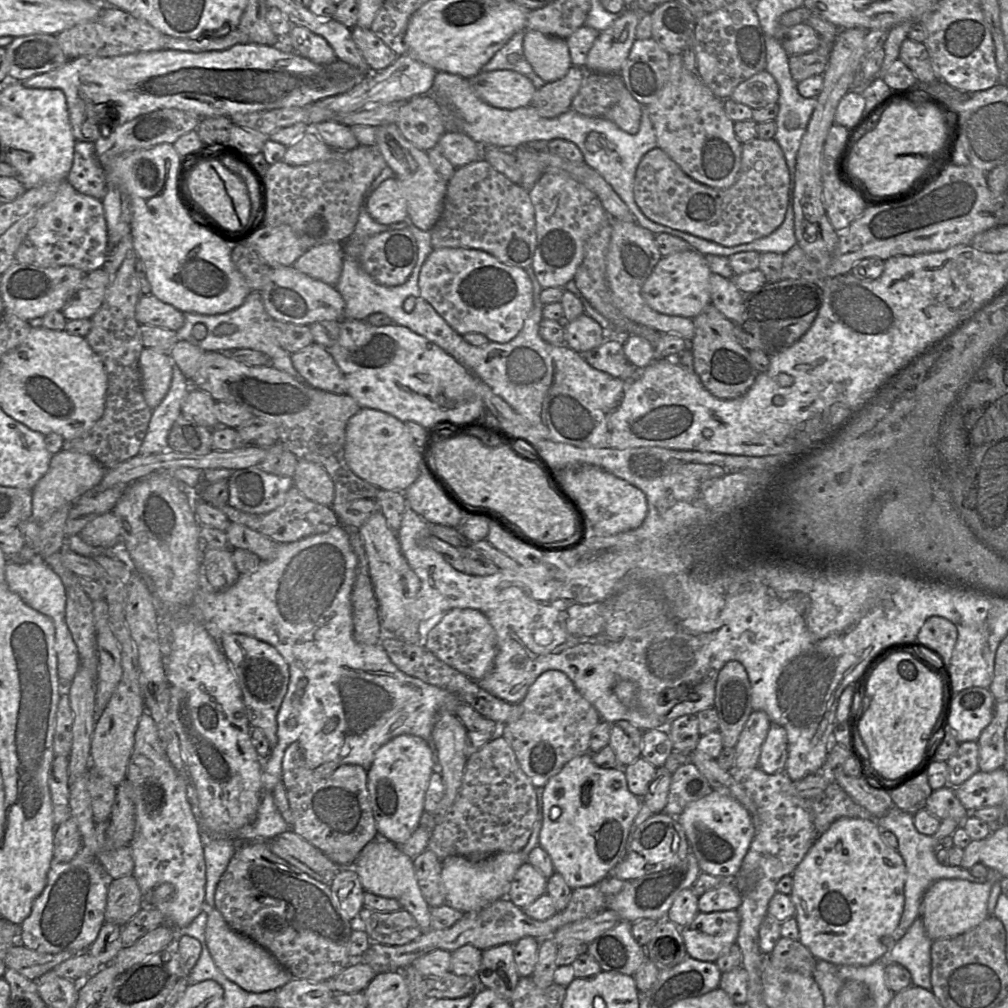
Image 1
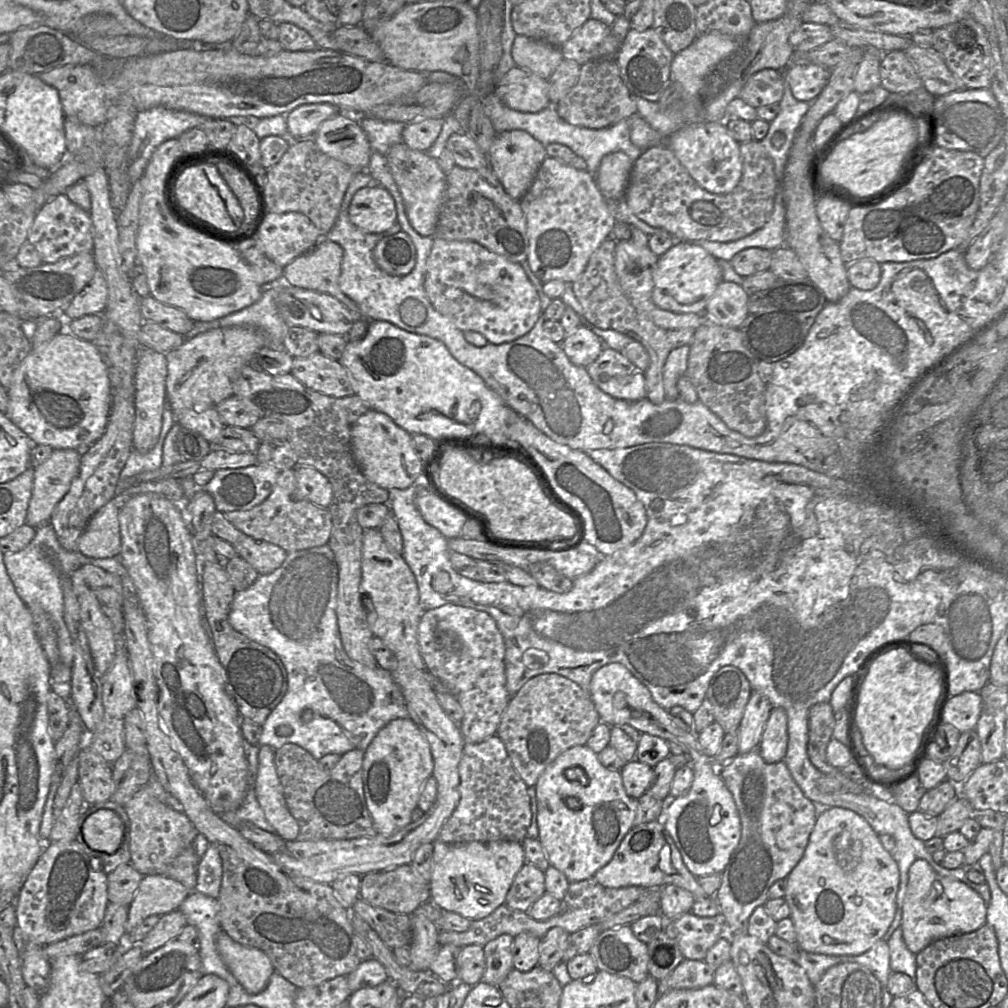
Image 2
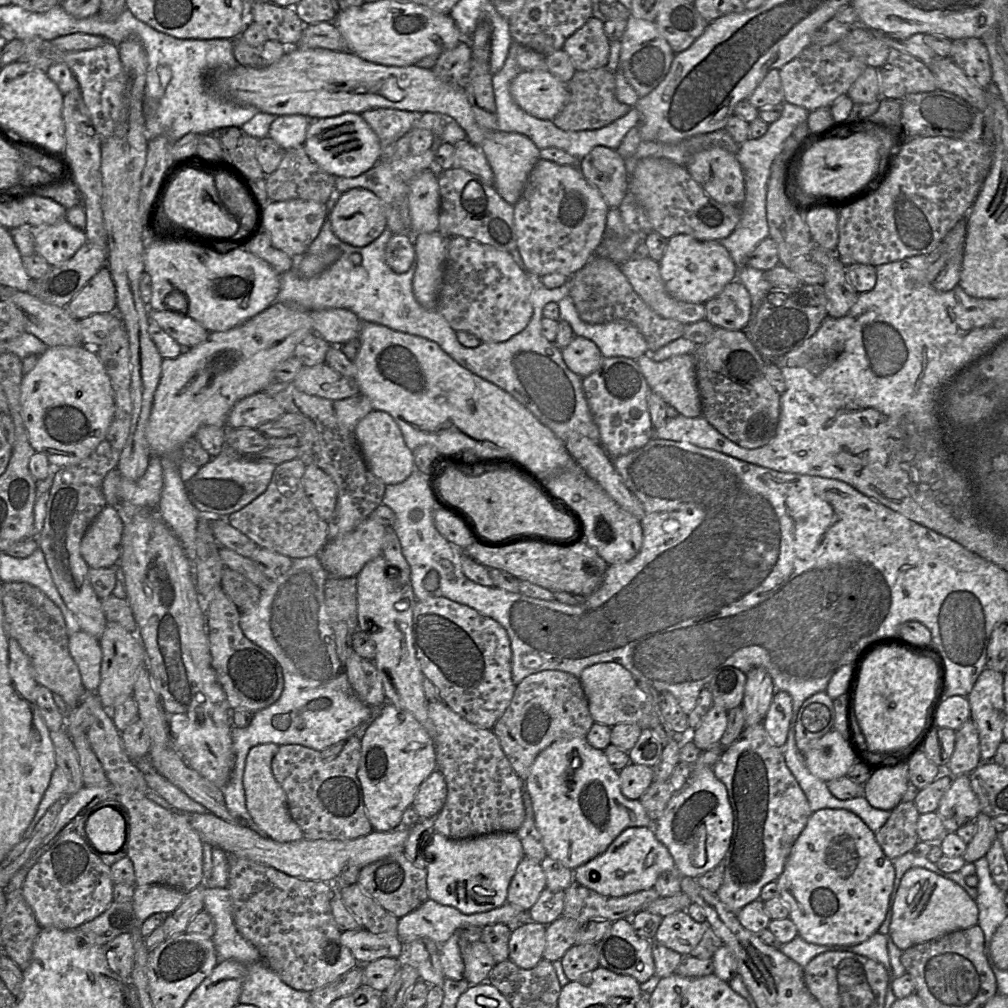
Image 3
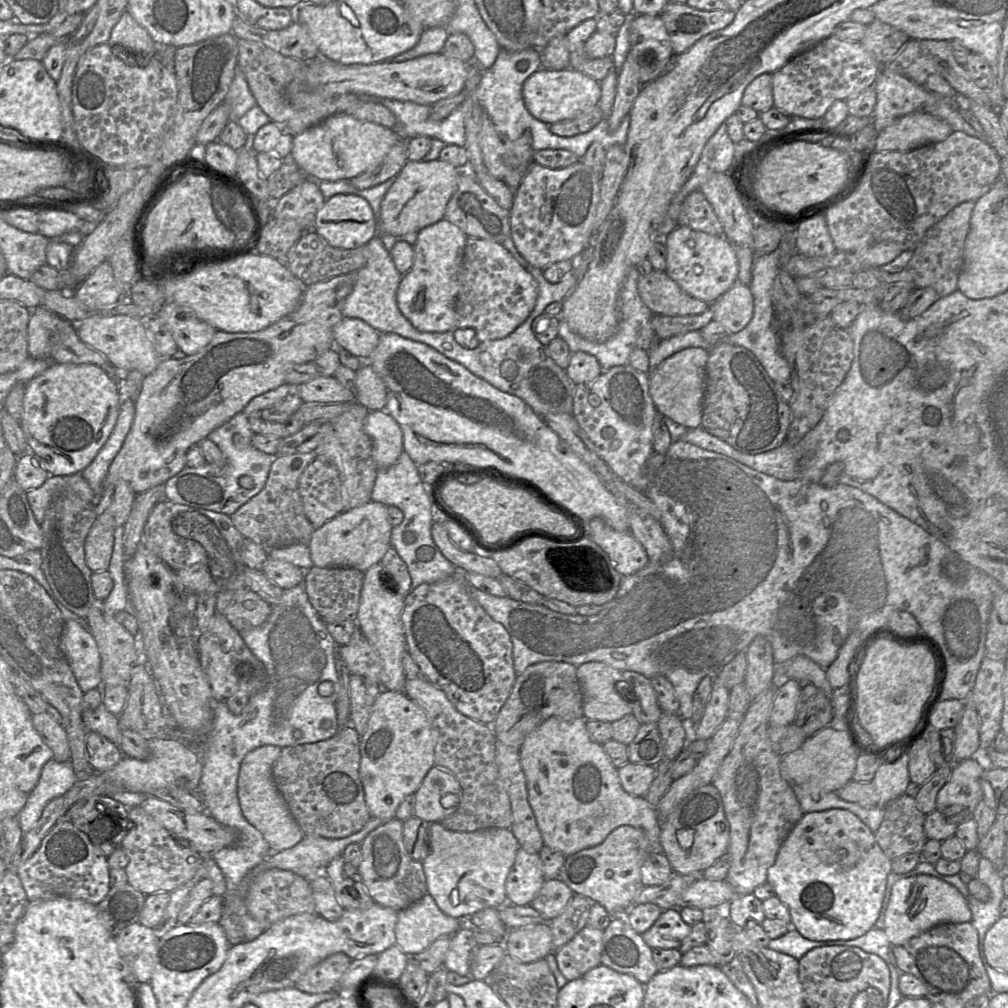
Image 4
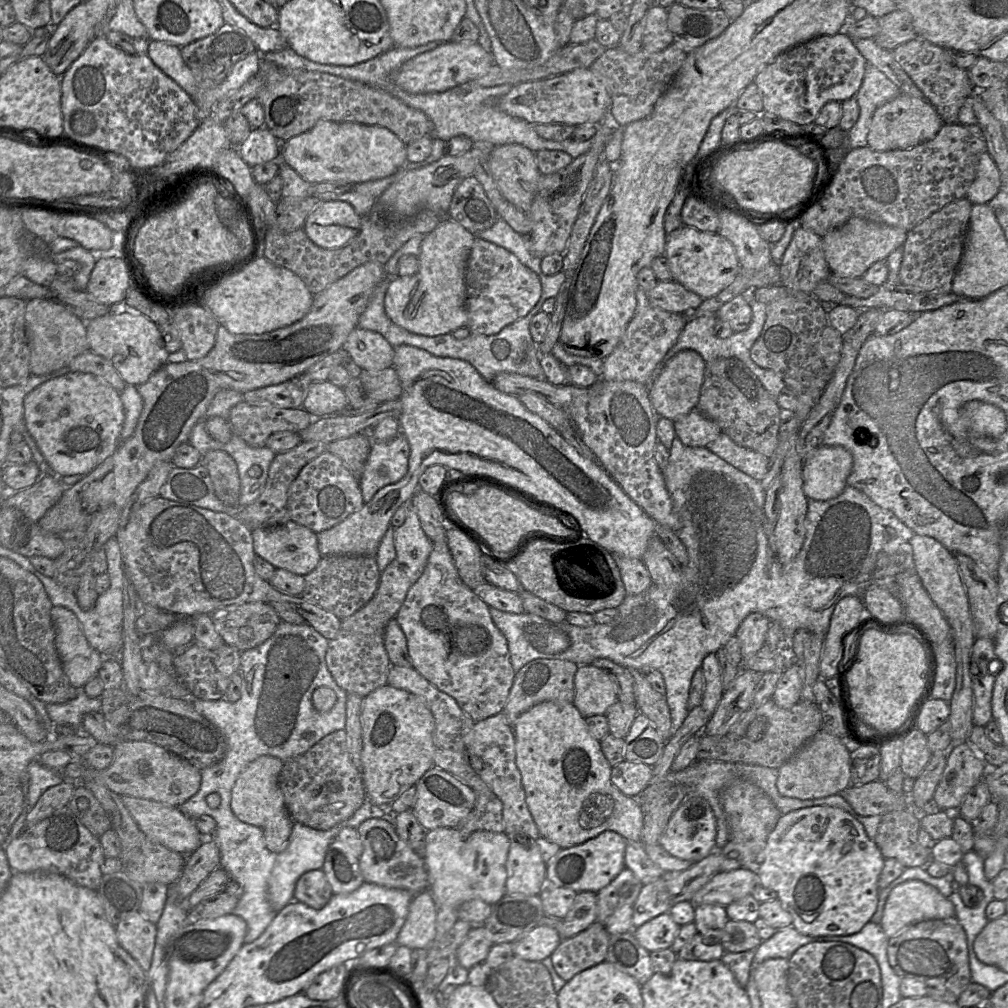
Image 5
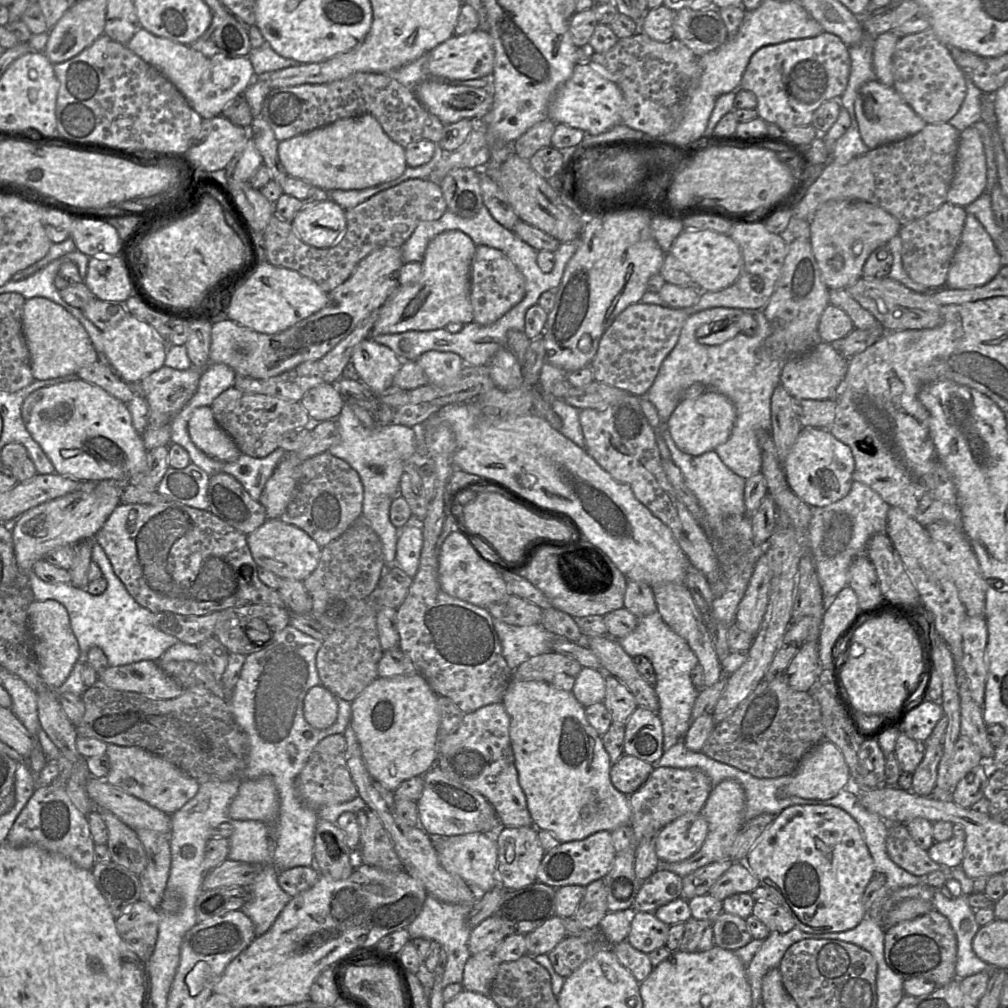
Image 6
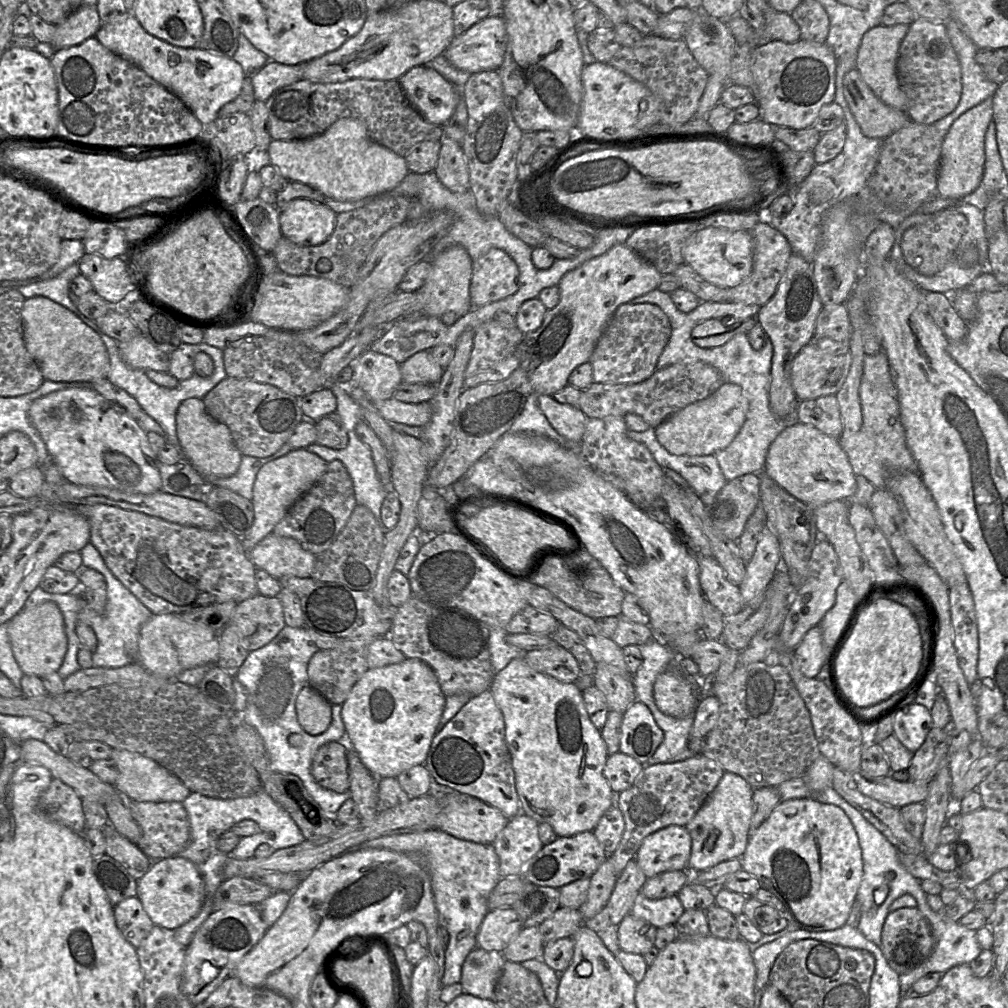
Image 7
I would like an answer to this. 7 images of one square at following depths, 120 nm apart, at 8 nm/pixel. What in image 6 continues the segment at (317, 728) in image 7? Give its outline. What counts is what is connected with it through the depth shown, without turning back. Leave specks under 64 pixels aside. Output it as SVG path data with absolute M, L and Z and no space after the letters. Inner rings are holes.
M323 686L312 687L303 705L305 720L317 730L330 728L338 717L337 698Z

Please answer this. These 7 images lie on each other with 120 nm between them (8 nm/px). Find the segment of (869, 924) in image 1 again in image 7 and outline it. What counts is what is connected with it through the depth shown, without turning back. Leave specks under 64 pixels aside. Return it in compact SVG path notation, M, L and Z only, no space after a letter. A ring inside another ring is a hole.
M812 798L781 800L773 809L770 816L751 834L741 862L742 869L757 878L762 888L772 892L782 902L793 922L802 927L801 930L808 932L835 930L846 925L863 878L862 851L858 835L851 820L838 806L824 804Z

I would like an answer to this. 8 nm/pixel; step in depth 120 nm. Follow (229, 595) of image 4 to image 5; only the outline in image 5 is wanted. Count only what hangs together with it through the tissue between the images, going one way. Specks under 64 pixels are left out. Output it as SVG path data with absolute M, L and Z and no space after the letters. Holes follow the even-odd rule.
M261 602L223 606L209 615L223 642L240 652L263 644L281 622L274 608Z

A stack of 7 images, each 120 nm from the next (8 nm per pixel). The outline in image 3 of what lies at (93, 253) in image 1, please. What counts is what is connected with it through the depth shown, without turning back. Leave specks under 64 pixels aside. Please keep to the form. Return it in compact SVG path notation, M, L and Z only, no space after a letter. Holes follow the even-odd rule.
M66 219L52 225L40 225L33 229L35 253L42 256L50 266L57 266L70 259L87 242L85 232L71 225Z

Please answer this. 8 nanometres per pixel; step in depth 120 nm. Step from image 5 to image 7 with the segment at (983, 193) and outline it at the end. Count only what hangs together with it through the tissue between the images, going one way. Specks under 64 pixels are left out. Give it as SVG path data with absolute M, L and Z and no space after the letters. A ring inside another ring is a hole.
M992 97L964 112L951 125L941 149L937 196L961 200L978 188L983 176L984 137L989 123L993 121Z

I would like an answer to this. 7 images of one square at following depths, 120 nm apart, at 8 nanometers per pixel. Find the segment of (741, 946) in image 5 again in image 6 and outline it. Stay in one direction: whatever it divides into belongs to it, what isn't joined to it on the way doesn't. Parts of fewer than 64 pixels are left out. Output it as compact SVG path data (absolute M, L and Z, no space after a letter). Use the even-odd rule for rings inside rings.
M722 912L712 924L715 946L736 951L753 940L746 920L735 914Z

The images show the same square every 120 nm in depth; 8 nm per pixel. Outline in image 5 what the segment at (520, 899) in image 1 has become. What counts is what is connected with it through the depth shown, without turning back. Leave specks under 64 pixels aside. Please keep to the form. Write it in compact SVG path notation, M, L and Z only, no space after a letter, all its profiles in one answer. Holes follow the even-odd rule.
M507 834L510 847L506 861L506 893L539 895L547 883L546 863L535 841L522 846Z

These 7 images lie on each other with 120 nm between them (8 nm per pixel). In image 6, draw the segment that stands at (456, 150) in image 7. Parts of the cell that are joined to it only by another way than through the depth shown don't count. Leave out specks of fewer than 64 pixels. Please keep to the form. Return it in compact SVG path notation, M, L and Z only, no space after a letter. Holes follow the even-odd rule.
M452 169L439 186L448 210L460 217L472 218L484 206L478 171L475 169Z

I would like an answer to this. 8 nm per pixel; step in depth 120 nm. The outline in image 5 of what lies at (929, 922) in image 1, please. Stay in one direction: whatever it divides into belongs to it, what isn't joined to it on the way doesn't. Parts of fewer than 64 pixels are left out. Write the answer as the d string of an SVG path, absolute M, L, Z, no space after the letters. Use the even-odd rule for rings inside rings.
M909 880L889 894L881 926L891 938L913 924L954 917L955 907L948 897L929 884Z

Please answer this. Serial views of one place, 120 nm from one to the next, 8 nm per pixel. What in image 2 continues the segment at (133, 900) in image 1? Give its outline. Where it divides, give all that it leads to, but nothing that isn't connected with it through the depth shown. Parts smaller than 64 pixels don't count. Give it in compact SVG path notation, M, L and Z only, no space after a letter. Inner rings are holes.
M130 863L121 865L107 875L108 900L129 907L142 880L141 875Z

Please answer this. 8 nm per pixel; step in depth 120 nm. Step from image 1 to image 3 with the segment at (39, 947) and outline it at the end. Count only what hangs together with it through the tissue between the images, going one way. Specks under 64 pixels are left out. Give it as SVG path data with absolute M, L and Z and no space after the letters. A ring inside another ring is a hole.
M75 830L61 836L30 868L22 896L41 928L76 929L102 914L113 902L111 870Z

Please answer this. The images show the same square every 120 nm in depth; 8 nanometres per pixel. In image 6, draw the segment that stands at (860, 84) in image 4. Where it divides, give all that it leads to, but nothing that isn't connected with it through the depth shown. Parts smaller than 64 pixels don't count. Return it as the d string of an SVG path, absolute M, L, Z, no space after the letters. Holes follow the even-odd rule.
M823 31L818 36L768 45L757 50L743 73L740 87L751 91L757 98L758 117L766 123L776 123L785 128L811 125L814 111L825 101L839 99L844 93L850 75L849 47L834 34Z

